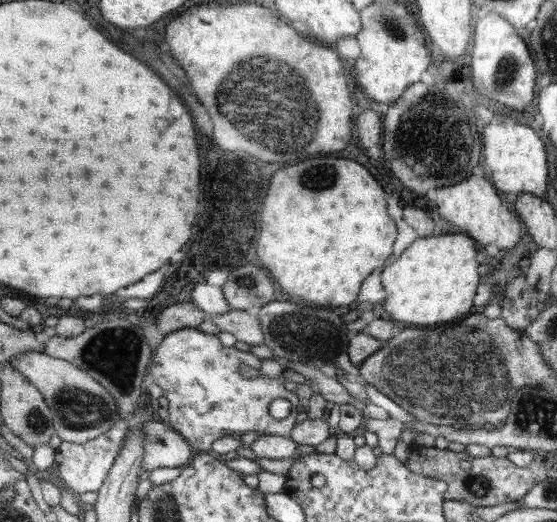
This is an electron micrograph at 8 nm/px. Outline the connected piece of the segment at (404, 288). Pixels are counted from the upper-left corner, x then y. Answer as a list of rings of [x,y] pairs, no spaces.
[[[448,233],[448,235],[435,235],[434,237],[418,237],[401,253],[398,259],[393,259],[391,264],[386,266],[384,273],[382,273],[382,283],[384,283],[384,289],[386,289],[386,293],[388,293],[384,300],[384,309],[386,309],[396,321],[410,323],[410,325],[432,325],[432,323],[438,324],[441,322],[449,322],[450,319],[456,319],[458,315],[468,313],[470,307],[472,307],[472,299],[474,299],[476,287],[478,287],[478,283],[480,283],[478,263],[476,263],[476,243],[474,243],[473,238],[468,239],[468,235],[462,233],[460,233],[460,235]]]

